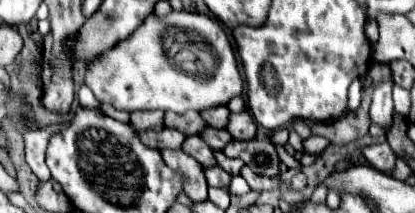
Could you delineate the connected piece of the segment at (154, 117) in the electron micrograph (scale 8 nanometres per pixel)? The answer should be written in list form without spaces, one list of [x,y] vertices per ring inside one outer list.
[[[133,111],[131,113],[131,125],[137,131],[145,129],[163,129],[163,111]]]

